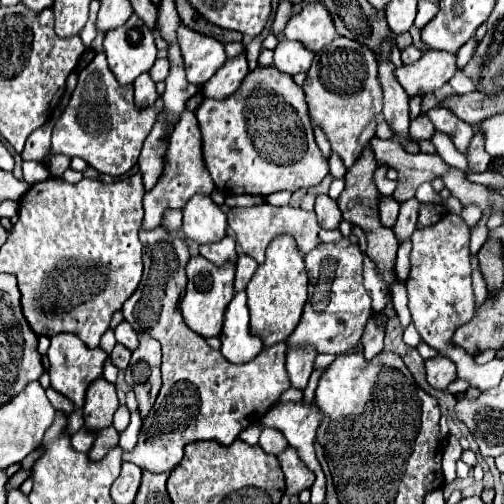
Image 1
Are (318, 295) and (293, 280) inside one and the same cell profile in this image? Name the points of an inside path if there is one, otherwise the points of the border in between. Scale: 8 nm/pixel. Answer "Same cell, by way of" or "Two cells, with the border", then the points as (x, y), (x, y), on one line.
Two cells, with the border (286, 343), (287, 338), (299, 325), (303, 308), (308, 300), (308, 276), (306, 275), (303, 255)

